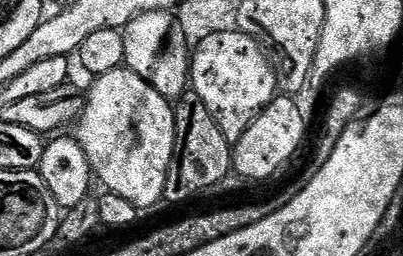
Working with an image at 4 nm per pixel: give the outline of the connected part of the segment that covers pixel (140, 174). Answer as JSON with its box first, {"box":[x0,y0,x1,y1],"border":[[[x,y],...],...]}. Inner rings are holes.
{"box":[76,67,174,211],"border":[[[125,67],[117,69],[116,71],[108,71],[93,83],[95,85],[91,87],[90,94],[87,95],[86,101],[84,97],[84,108],[81,110],[80,116],[76,121],[76,126],[78,125],[76,144],[82,148],[84,155],[88,155],[91,174],[93,174],[97,180],[99,177],[99,179],[106,184],[105,188],[109,190],[109,192],[120,195],[120,199],[128,199],[128,203],[132,203],[139,211],[146,211],[146,209],[152,208],[157,201],[161,202],[163,200],[166,191],[168,171],[174,158],[174,110],[171,102],[167,100],[167,98],[161,97],[161,95],[154,90],[154,86],[150,85],[144,79],[140,79],[140,75],[136,75],[131,69]]]}

